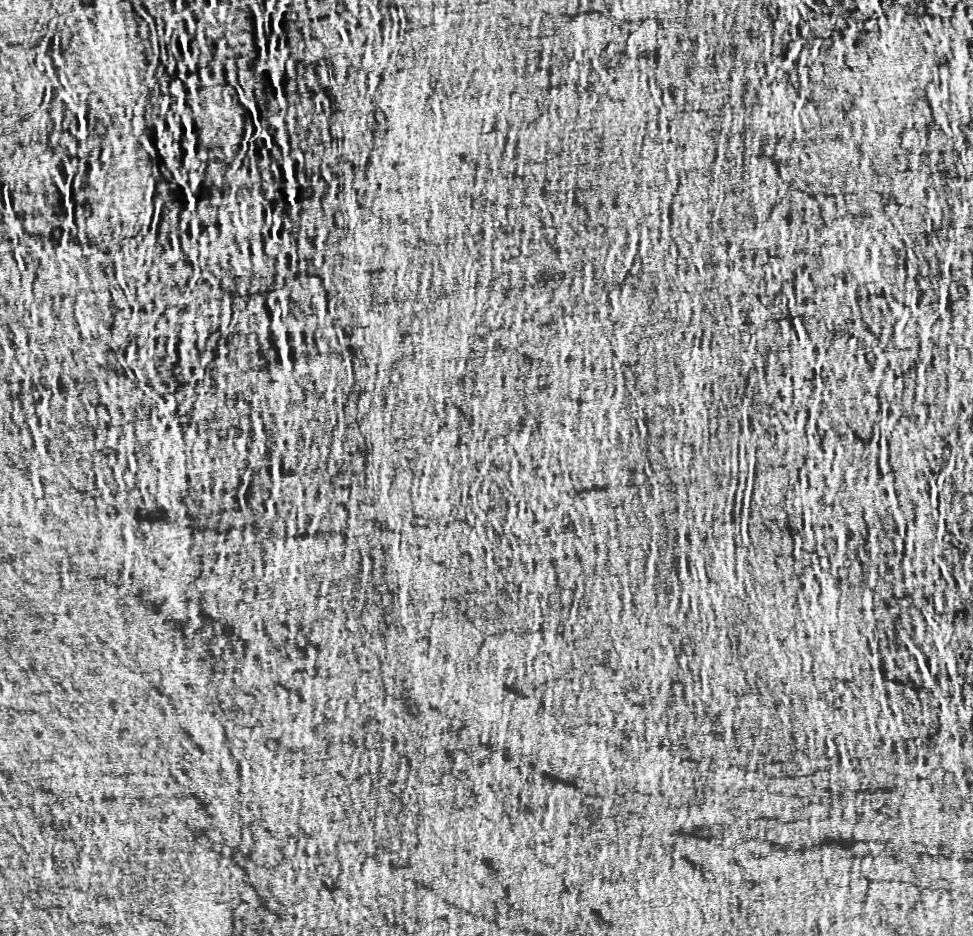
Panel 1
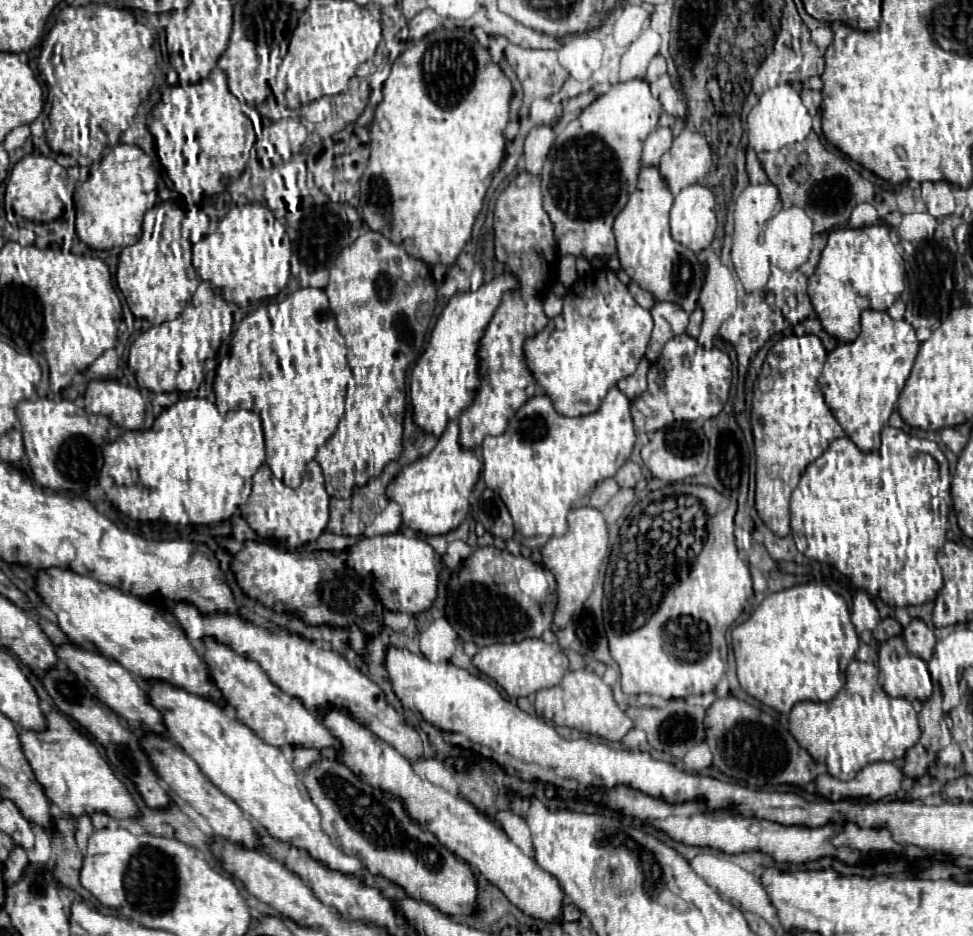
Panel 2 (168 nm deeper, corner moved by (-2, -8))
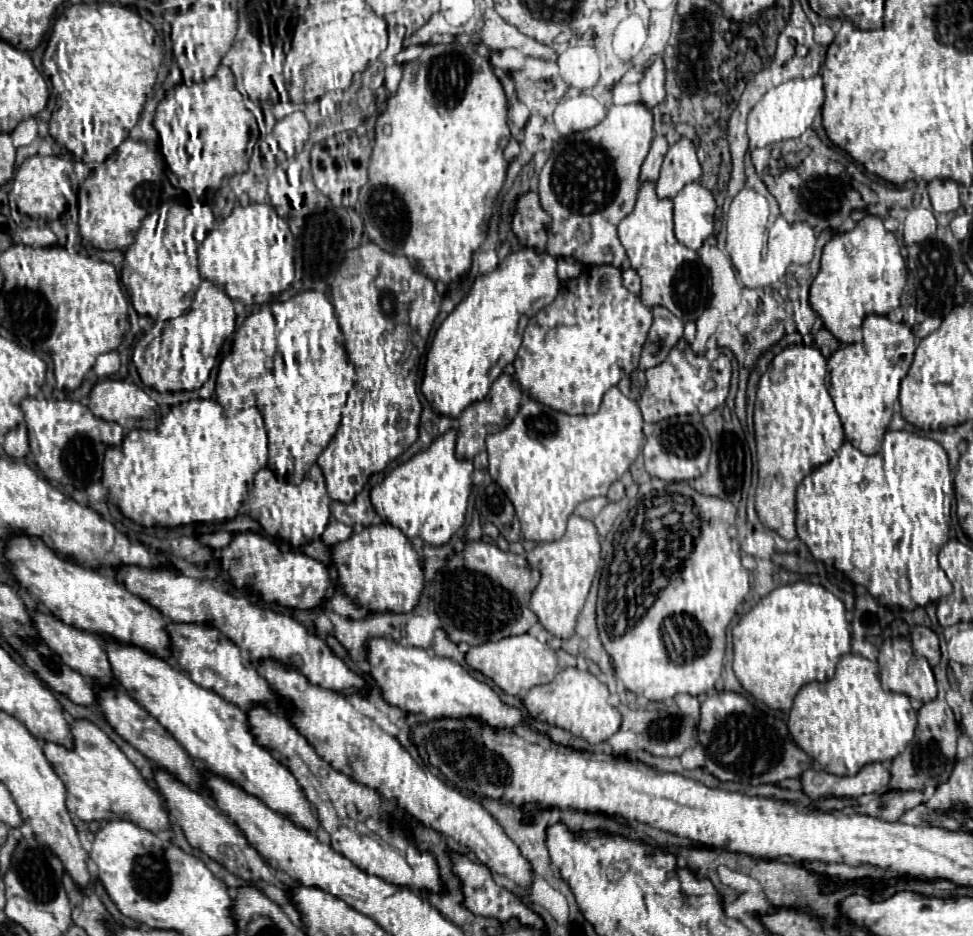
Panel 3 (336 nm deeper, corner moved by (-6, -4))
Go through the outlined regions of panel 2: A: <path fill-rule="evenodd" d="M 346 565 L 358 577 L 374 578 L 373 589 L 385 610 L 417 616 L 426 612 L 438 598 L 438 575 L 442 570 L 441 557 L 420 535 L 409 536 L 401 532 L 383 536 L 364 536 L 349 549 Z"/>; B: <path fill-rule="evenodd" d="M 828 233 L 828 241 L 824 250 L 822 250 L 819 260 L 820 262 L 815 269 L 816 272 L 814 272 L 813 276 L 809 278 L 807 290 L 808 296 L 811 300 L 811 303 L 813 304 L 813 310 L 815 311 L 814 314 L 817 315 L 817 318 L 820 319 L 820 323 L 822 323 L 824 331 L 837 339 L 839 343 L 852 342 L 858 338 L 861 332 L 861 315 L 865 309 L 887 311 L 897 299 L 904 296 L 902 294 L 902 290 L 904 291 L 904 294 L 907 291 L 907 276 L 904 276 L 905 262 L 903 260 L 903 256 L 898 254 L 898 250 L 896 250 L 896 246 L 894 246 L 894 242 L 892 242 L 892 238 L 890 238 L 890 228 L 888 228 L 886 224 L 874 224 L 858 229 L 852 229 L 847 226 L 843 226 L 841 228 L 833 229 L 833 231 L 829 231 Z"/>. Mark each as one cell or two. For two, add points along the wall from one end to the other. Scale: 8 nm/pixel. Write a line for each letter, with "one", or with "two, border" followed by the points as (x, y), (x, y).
A: one
B: one

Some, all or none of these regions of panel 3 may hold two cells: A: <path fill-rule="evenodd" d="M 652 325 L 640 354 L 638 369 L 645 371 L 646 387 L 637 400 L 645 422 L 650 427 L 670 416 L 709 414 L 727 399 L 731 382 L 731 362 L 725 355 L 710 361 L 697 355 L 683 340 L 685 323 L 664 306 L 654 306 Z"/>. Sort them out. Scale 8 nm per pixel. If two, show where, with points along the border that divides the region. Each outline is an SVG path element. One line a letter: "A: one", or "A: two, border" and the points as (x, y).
A: two, border (682, 339), (660, 363), (649, 367), (645, 371)

